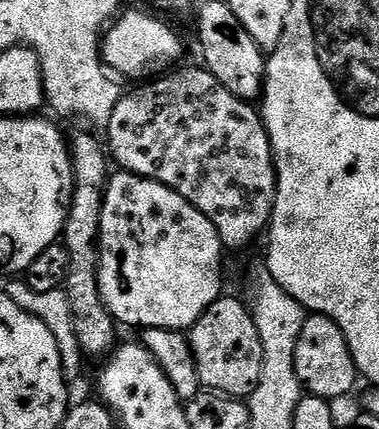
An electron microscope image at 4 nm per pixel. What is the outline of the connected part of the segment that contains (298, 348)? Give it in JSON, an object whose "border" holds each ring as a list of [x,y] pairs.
{"border":[[[310,314],[306,318],[303,333],[299,333],[299,345],[295,345],[295,373],[302,388],[320,399],[338,401],[352,393],[359,372],[351,357],[347,337],[343,337],[343,329],[339,329],[331,317]]]}

